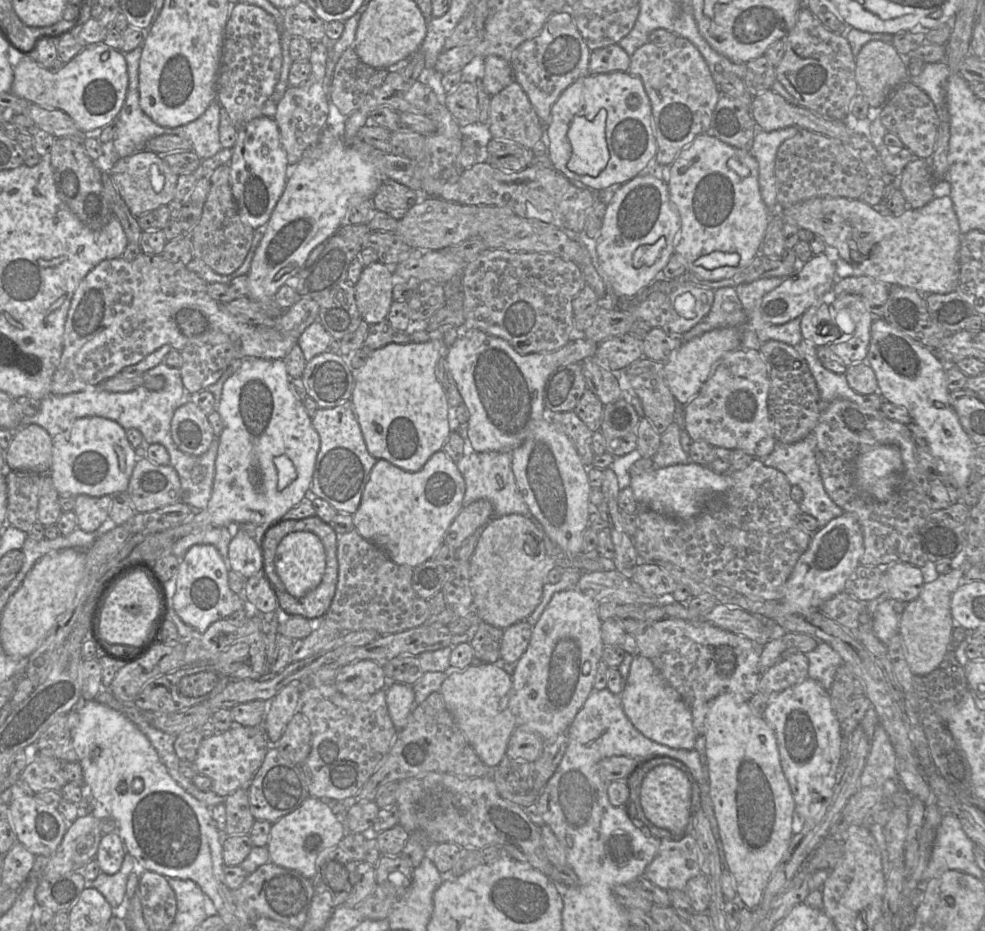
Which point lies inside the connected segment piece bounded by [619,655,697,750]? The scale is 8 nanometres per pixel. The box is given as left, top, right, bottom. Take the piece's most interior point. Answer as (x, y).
(655, 708)

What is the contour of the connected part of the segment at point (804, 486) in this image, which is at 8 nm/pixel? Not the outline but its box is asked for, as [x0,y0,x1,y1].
[760,432,844,527]

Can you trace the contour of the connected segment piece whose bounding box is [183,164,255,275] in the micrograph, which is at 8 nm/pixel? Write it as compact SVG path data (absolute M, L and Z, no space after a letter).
M222 164L214 169L209 176L210 188L204 202L198 223L185 234L192 248L194 258L202 260L214 272L228 275L237 270L243 263L253 239L253 229L244 223L238 204L230 186L229 164Z

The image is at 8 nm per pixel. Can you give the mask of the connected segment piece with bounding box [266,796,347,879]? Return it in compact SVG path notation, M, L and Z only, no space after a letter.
M309 796L297 809L272 824L266 846L270 862L312 879L318 855L337 847L346 832L345 825L336 817L328 801Z

